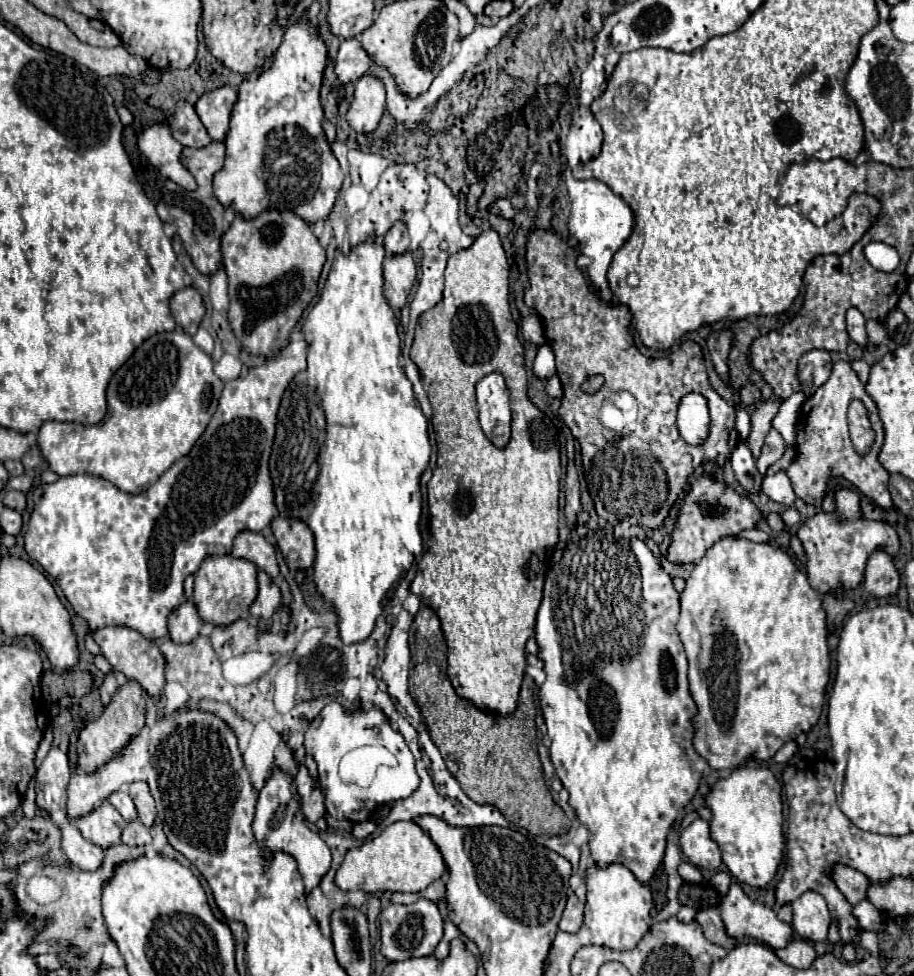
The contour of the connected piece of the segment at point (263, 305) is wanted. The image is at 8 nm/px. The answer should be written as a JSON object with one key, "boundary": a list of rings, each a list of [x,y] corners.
{"boundary":[[[267,210],[253,220],[243,220],[235,216],[231,228],[221,238],[221,252],[223,252],[223,266],[229,276],[229,324],[239,340],[241,348],[249,354],[275,358],[287,344],[289,334],[293,332],[295,324],[299,322],[303,310],[317,294],[317,280],[321,268],[325,264],[325,250],[313,236],[313,230],[307,222],[303,222],[293,212],[277,212]]]}

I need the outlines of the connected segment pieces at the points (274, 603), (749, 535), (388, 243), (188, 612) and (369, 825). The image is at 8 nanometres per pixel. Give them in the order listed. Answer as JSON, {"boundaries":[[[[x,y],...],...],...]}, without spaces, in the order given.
{"boundaries":[[[[259,570],[259,596],[251,604],[249,612],[253,616],[263,618],[261,628],[269,628],[271,626],[271,616],[277,612],[279,606],[281,606],[281,590],[263,570]]],[[[759,528],[743,530],[743,532],[739,532],[737,536],[739,536],[739,538],[747,538],[747,540],[751,540],[751,542],[769,542],[769,536],[767,536],[763,530],[759,530]]],[[[403,222],[393,224],[393,228],[385,234],[385,238],[383,238],[383,248],[385,248],[385,252],[391,254],[391,256],[409,252],[409,234],[407,234],[407,226],[405,226]]],[[[185,602],[169,614],[169,636],[177,644],[187,644],[199,636],[201,618],[193,602]]],[[[367,820],[367,822],[359,822],[359,824],[355,824],[353,826],[353,836],[357,838],[357,840],[365,840],[365,838],[369,838],[373,832],[375,832],[375,822],[371,822],[371,820]]]]}

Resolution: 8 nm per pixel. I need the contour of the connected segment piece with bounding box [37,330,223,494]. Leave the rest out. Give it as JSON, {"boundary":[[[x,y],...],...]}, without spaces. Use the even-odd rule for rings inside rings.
{"boundary":[[[183,330],[155,334],[147,338],[133,356],[115,372],[107,388],[107,416],[95,426],[45,422],[37,434],[39,448],[49,468],[59,476],[89,474],[115,484],[127,494],[145,492],[173,462],[187,456],[199,436],[205,432],[215,408],[223,382],[213,372],[213,360],[199,350]]]}

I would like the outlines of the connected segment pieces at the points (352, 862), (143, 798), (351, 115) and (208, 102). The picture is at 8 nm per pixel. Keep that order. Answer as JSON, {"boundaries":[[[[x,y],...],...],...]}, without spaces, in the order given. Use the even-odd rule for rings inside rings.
{"boundaries":[[[[395,822],[387,826],[377,838],[371,838],[359,848],[349,850],[335,876],[335,882],[345,892],[421,892],[443,876],[447,876],[445,860],[427,832],[415,822]]],[[[133,782],[129,786],[129,794],[137,806],[137,812],[139,812],[139,820],[145,824],[145,826],[153,826],[153,820],[155,820],[155,800],[149,792],[149,786],[145,782]]],[[[363,76],[359,78],[353,94],[353,102],[347,110],[349,126],[359,134],[369,134],[379,126],[379,120],[385,112],[385,92],[383,84],[377,78]]],[[[221,86],[209,94],[203,94],[197,104],[195,110],[203,122],[203,126],[207,128],[207,134],[213,140],[223,140],[227,130],[229,130],[229,116],[231,116],[231,108],[237,102],[237,90],[231,86]]]]}

